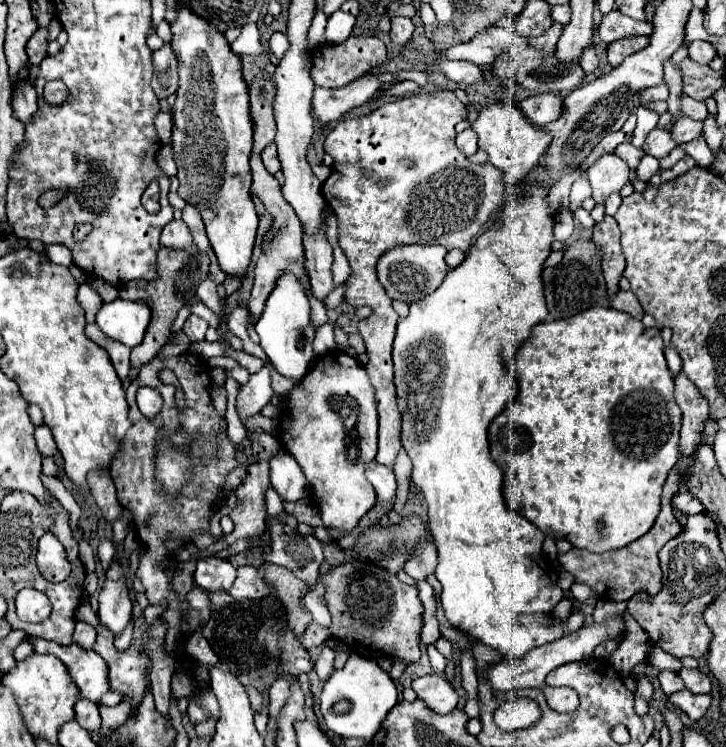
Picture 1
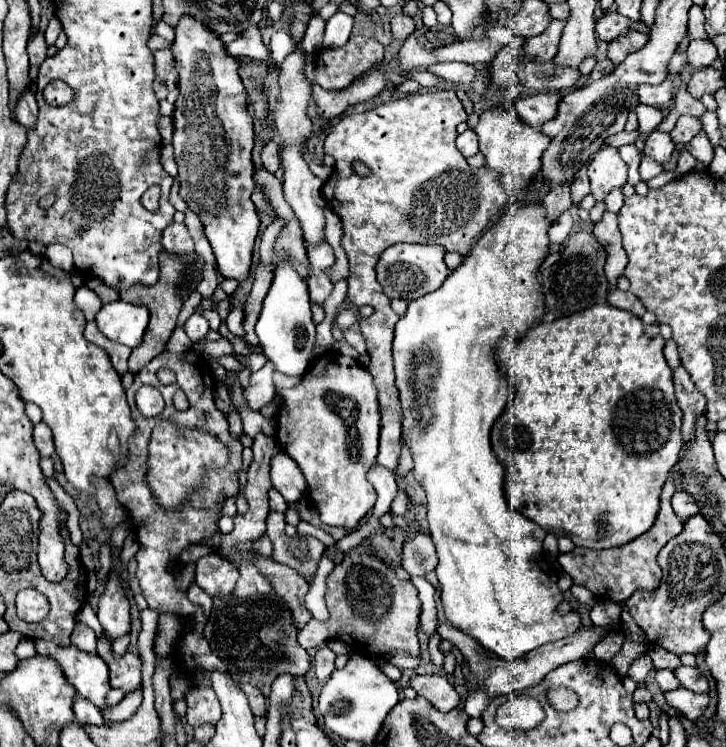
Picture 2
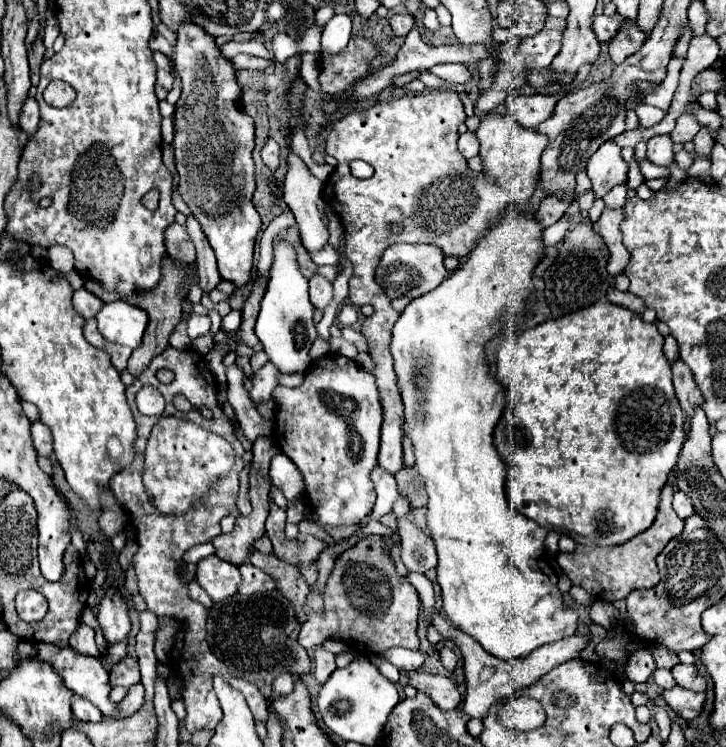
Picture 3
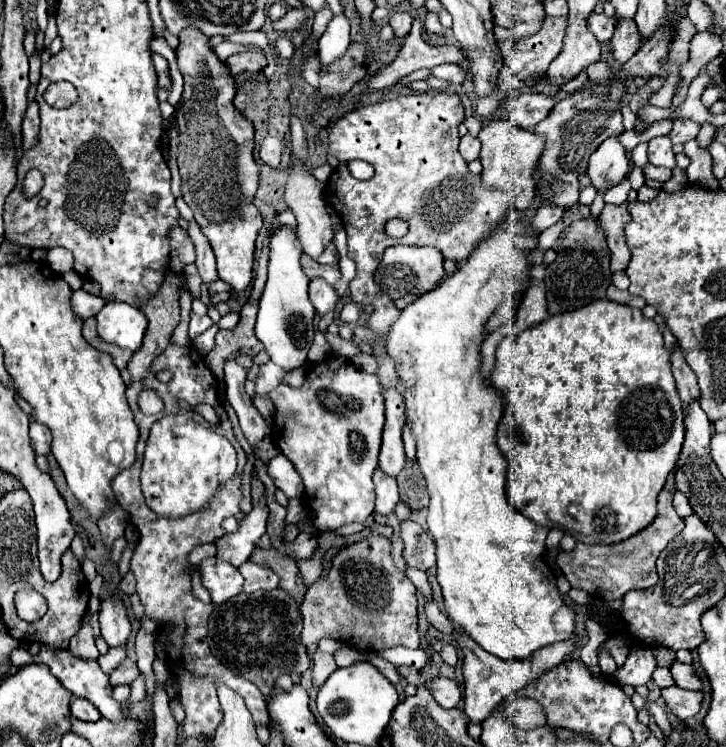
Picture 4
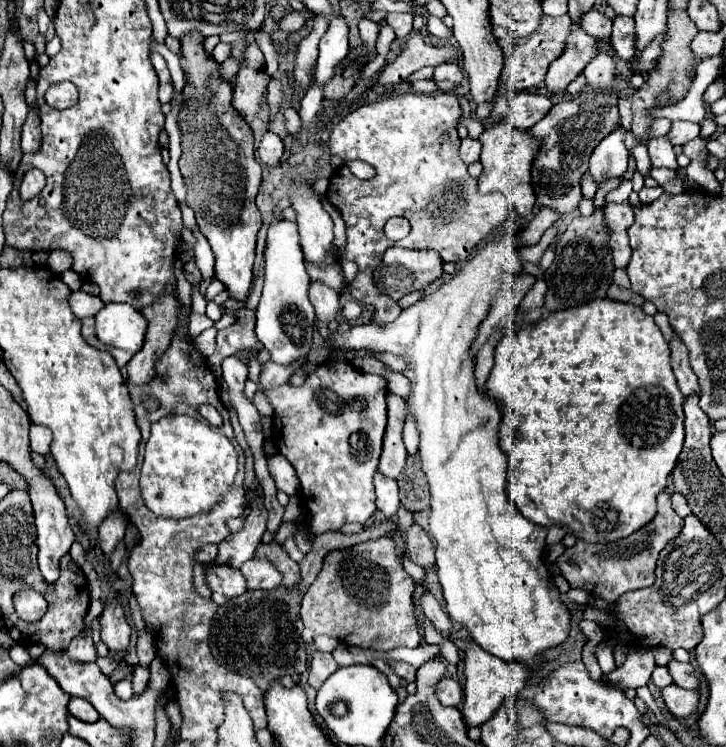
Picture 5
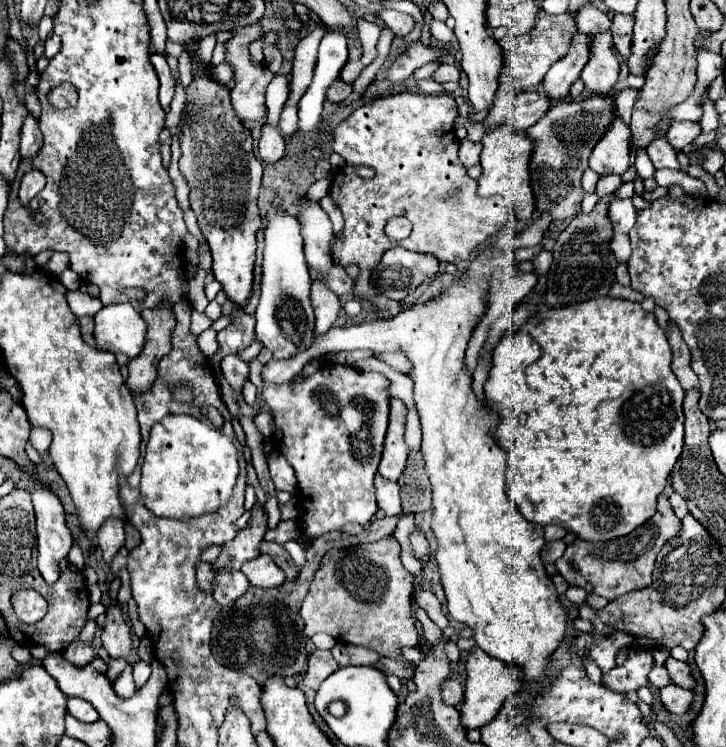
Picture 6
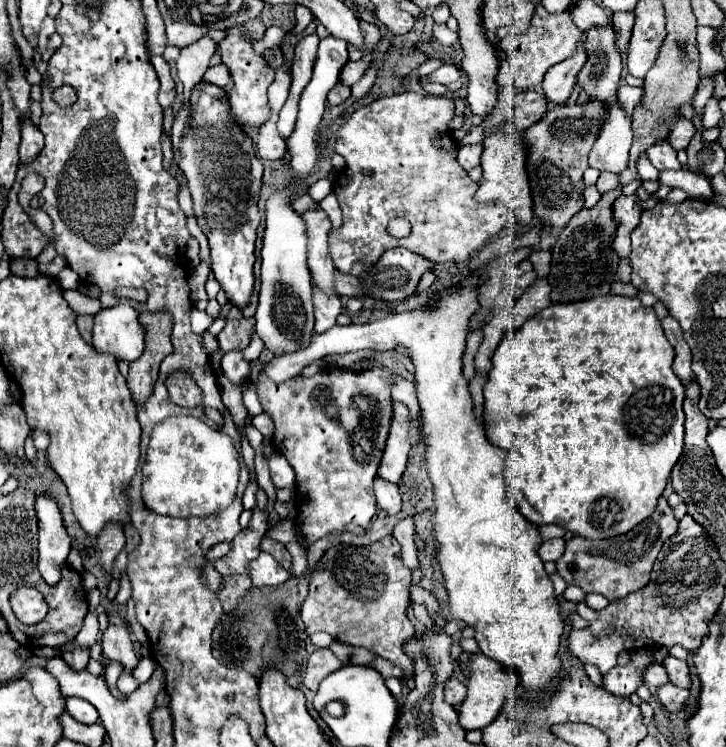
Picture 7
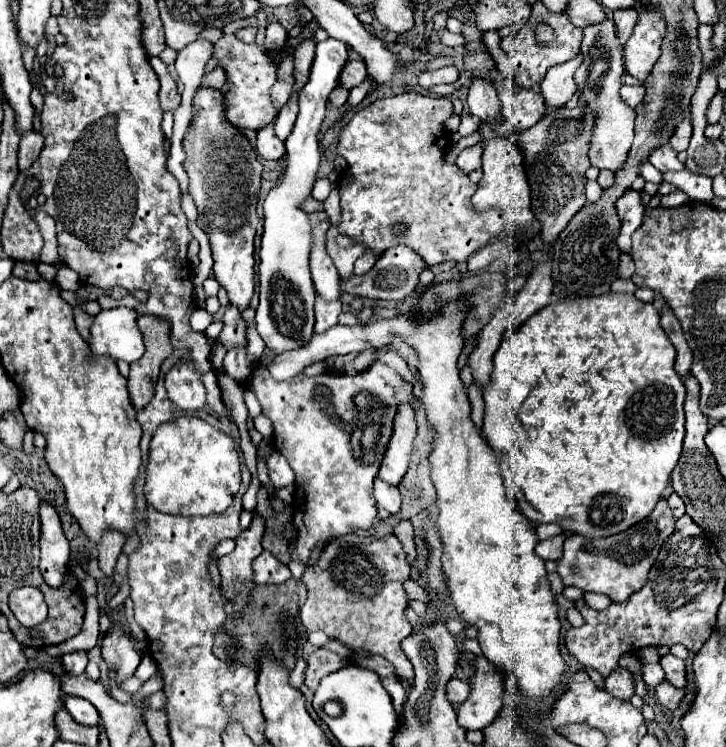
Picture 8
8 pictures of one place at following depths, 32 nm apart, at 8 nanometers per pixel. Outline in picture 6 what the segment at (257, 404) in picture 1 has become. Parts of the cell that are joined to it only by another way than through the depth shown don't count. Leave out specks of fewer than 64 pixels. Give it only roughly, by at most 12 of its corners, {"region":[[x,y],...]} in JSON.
{"region":[[512,248],[324,352],[412,362],[448,614],[544,678],[566,636],[544,528],[506,494],[498,416],[464,362]]}

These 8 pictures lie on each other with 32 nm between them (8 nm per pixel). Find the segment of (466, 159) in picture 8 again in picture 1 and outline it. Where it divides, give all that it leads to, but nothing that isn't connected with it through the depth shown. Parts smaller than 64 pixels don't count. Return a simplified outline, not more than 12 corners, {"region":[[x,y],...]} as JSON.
{"region":[[472,128],[456,136],[456,146],[472,156],[478,150],[478,136]]}

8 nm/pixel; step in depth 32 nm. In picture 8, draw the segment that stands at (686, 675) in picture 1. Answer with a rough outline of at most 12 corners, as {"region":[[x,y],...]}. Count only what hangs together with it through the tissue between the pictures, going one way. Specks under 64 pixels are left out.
{"region":[[666,654],[660,660],[666,680],[676,688],[686,686],[684,660]]}

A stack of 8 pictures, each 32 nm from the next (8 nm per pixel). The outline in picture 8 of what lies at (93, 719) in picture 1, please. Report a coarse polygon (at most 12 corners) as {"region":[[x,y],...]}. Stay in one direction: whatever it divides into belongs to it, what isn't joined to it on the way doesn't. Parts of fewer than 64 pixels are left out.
{"region":[[64,696],[64,706],[76,722],[94,726],[100,720],[90,702]]}

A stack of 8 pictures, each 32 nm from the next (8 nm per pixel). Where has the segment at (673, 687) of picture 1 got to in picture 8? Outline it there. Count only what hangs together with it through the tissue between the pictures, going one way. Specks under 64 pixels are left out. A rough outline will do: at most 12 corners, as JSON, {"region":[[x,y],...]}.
{"region":[[660,664],[642,666],[648,688],[666,682]]}

